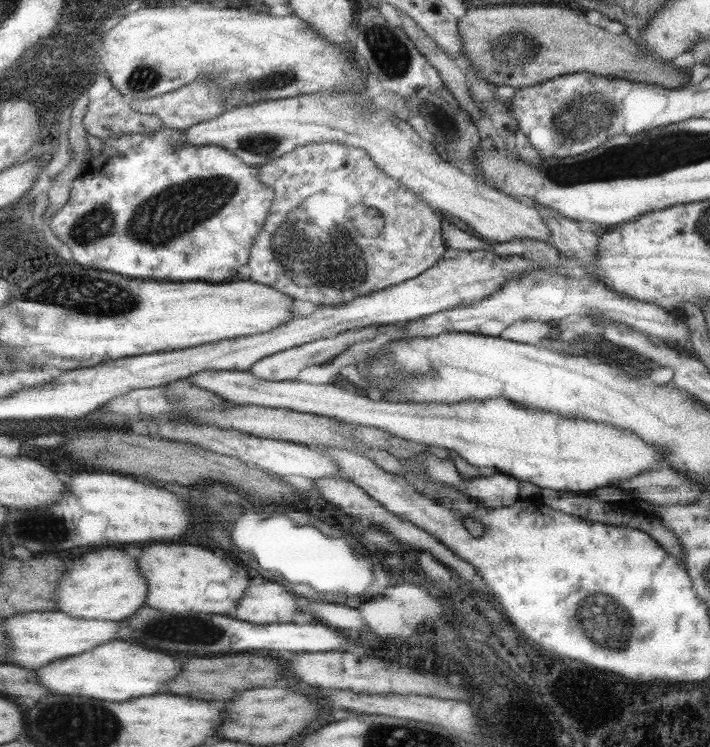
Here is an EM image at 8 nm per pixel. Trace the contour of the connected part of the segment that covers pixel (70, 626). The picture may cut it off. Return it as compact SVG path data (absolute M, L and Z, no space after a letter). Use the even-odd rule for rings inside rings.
M56 611L26 612L4 619L4 630L10 636L10 660L26 668L39 669L58 659L84 654L100 644L120 638L120 624L106 620L74 618L72 614Z

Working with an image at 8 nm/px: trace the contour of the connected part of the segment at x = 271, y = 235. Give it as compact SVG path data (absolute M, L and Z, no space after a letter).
M320 142L312 143L306 146L296 148L294 152L290 152L272 162L262 165L262 180L268 186L276 190L276 201L274 207L268 215L266 228L260 231L258 239L253 249L252 261L249 266L252 269L252 280L262 284L268 284L274 288L278 288L286 294L294 296L296 299L309 300L314 304L346 304L352 298L367 295L374 291L382 291L385 288L393 287L395 284L405 283L410 278L419 276L428 268L432 268L442 259L443 254L447 250L445 240L442 234L441 216L435 210L432 210L414 190L404 188L398 180L392 176L388 176L386 172L382 172L377 164L374 164L373 158L364 148L356 146L348 146L348 144L340 144L338 142Z

